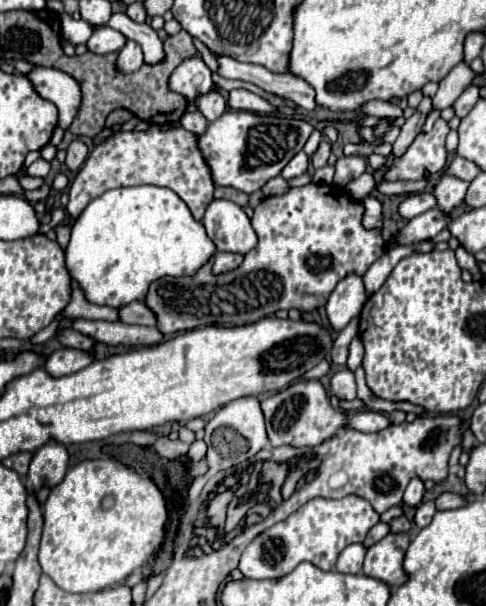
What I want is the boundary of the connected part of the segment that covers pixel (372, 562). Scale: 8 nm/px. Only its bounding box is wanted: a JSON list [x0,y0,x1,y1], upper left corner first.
[364,533,410,587]

